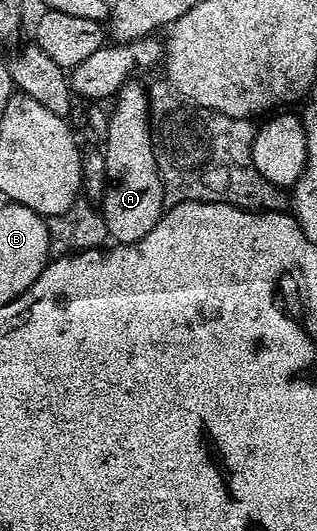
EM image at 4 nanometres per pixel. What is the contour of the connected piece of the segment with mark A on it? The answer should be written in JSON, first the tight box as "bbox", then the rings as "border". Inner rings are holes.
{"bbox":[102,80,166,244],"border":[[[138,80],[125,82],[118,89],[113,99],[114,111],[109,111],[108,132],[104,136],[106,142],[106,195],[102,198],[102,218],[106,221],[106,230],[118,244],[139,242],[156,228],[164,213],[166,194],[162,191],[162,177],[156,164],[154,154],[154,137],[150,135],[150,95],[147,87],[141,86]]]}

